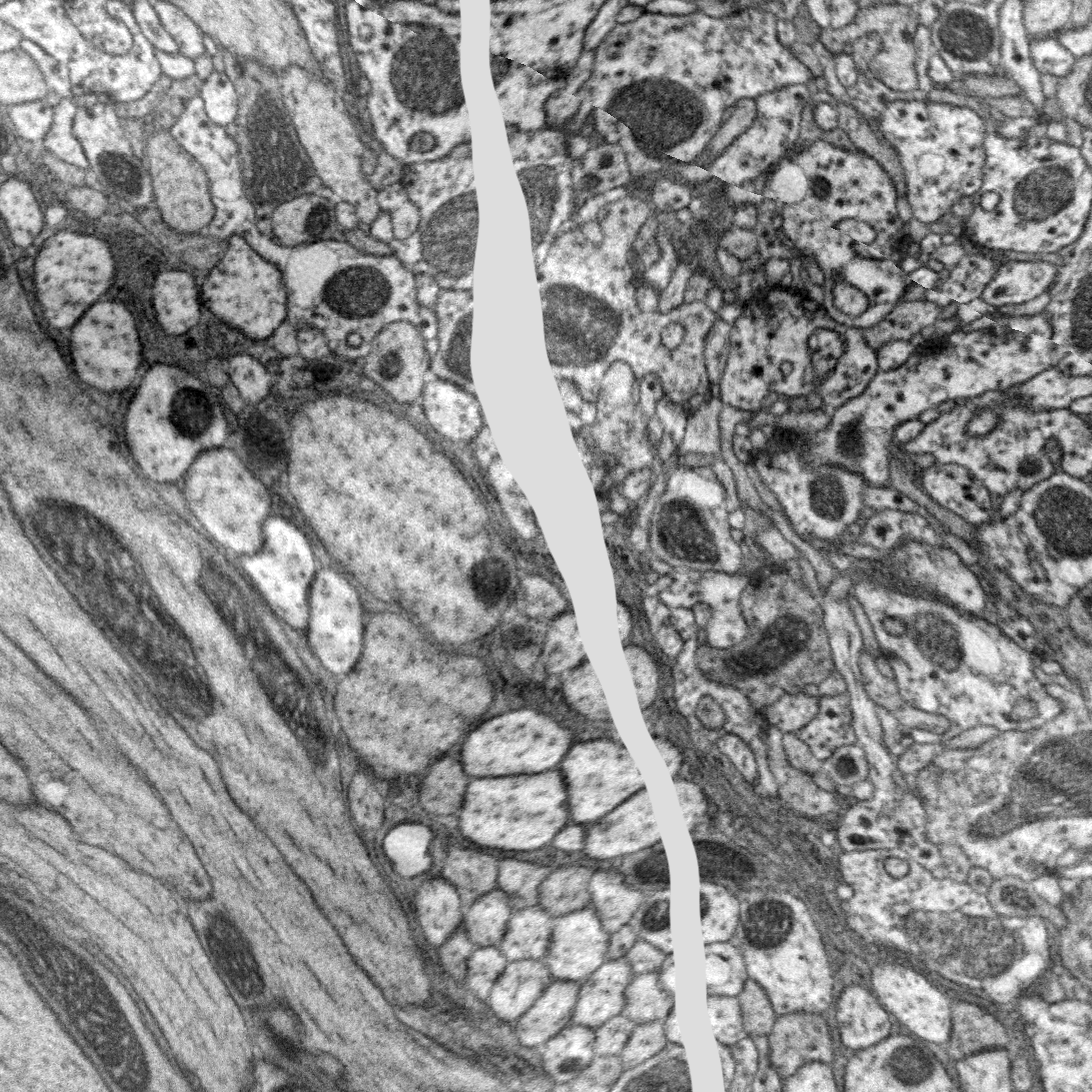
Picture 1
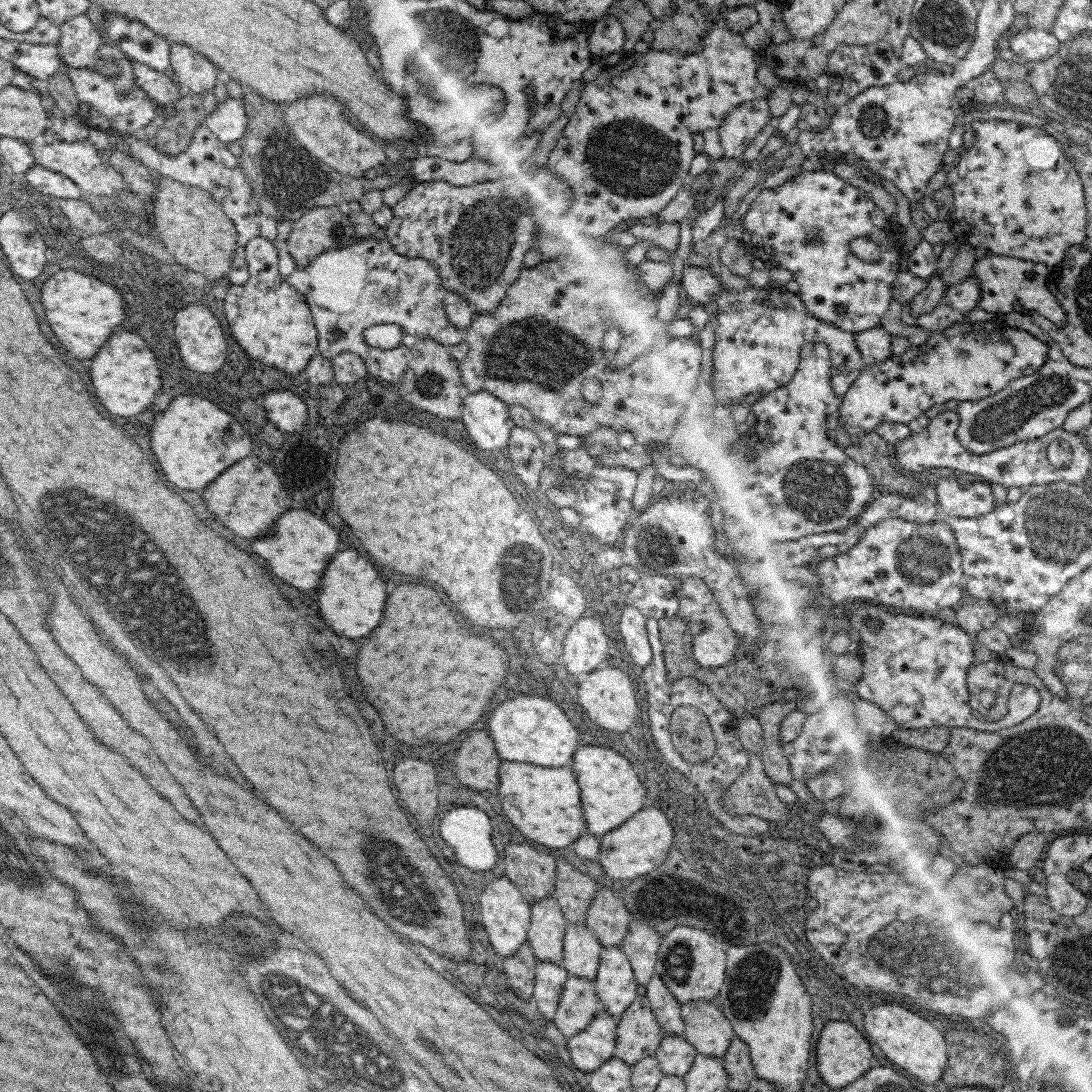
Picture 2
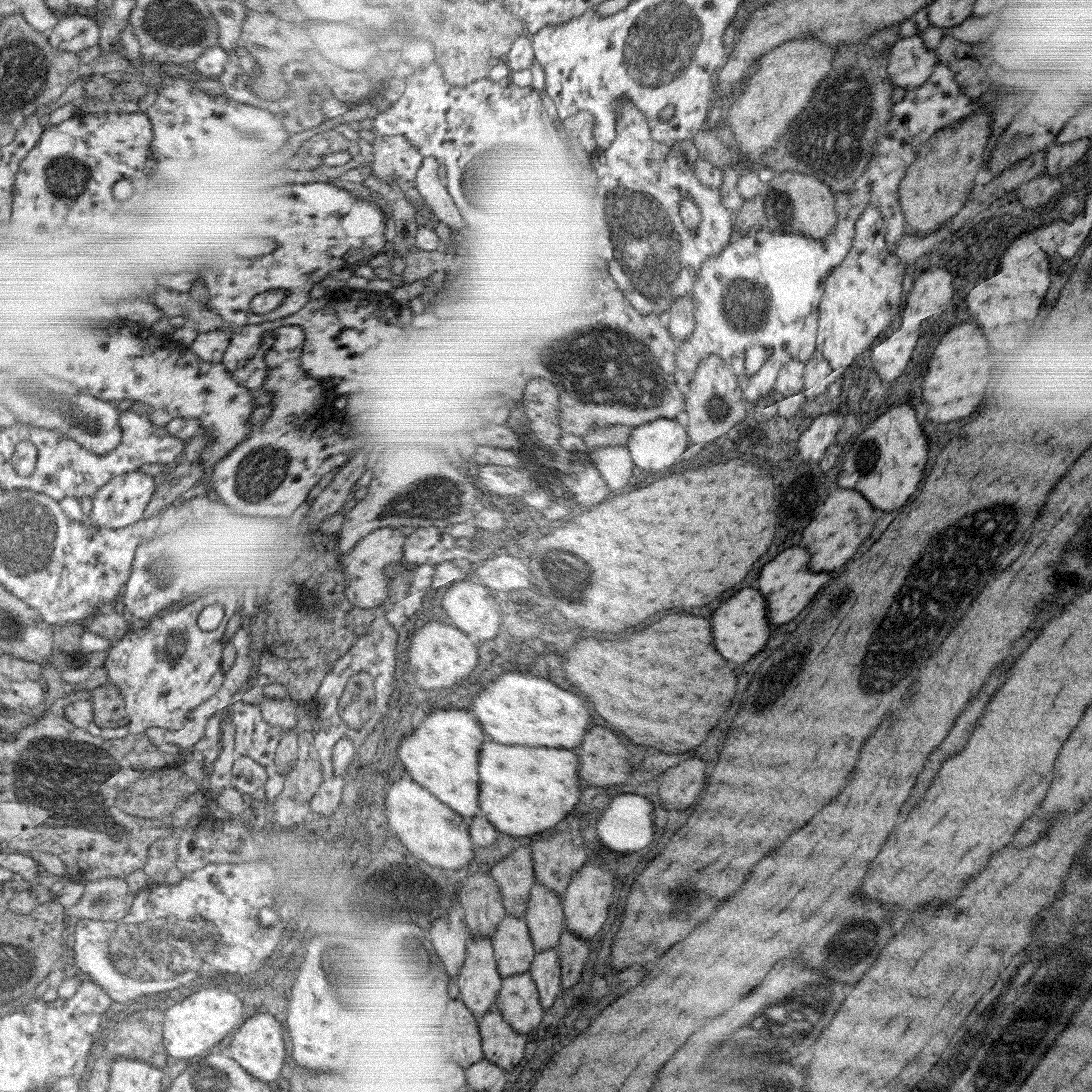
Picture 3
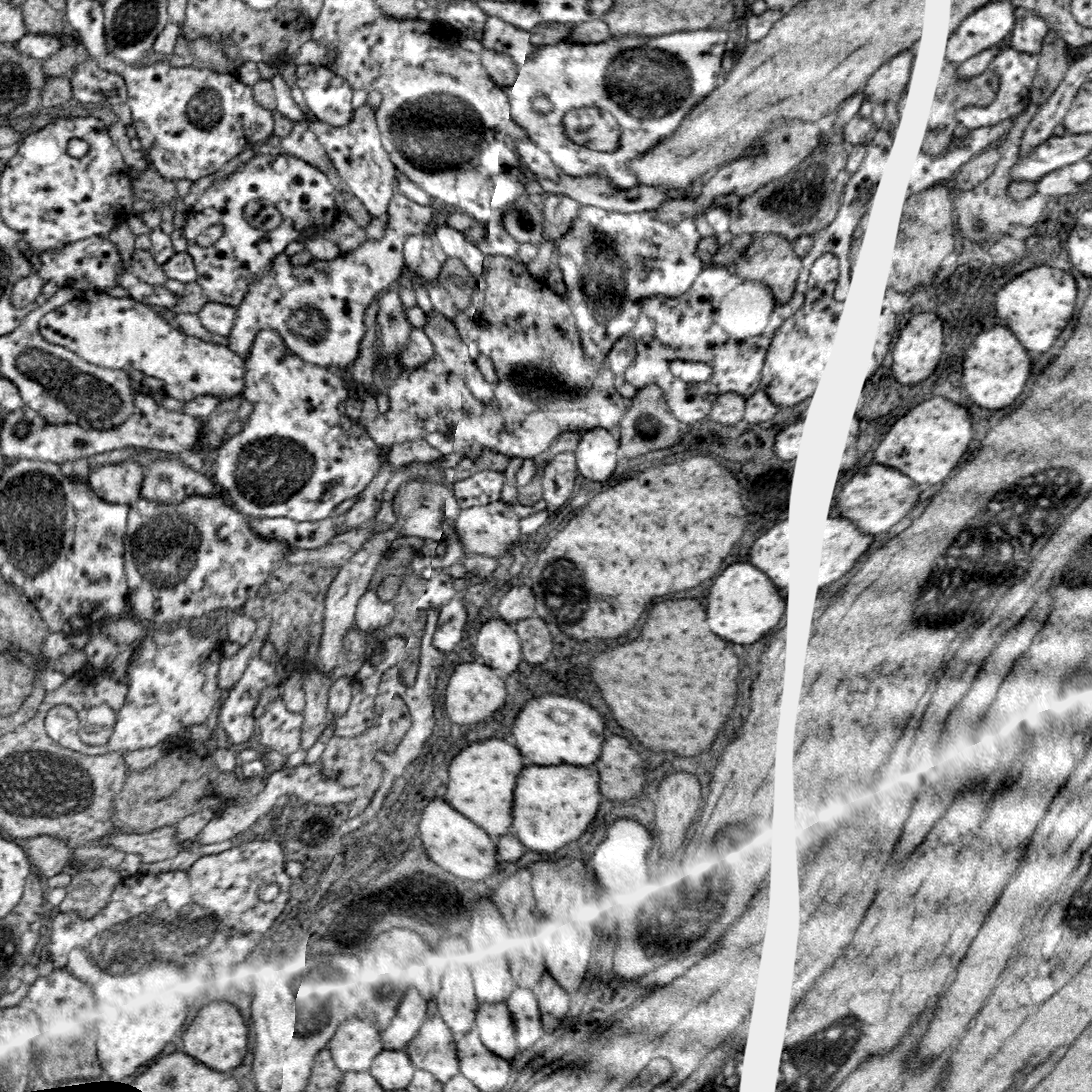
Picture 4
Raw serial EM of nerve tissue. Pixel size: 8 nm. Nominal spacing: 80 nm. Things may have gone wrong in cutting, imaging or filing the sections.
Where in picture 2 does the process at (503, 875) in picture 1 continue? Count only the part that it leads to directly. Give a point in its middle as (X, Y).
(575, 890)

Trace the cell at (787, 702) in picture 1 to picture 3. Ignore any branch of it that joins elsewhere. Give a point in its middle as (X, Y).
(284, 715)

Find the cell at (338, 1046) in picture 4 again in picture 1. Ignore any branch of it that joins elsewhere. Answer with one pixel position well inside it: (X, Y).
(720, 968)

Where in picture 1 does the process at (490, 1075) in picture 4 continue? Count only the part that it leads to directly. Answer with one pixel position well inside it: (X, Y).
(544, 1020)

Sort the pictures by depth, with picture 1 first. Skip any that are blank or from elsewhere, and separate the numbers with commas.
1, 3, 2, 4

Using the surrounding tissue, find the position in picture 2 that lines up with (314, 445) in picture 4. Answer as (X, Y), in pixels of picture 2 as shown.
(779, 465)

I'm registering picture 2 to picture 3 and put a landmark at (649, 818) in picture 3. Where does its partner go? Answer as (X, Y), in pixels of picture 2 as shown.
(442, 815)

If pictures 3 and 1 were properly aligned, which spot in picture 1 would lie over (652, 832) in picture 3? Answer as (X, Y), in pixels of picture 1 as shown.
(389, 861)

